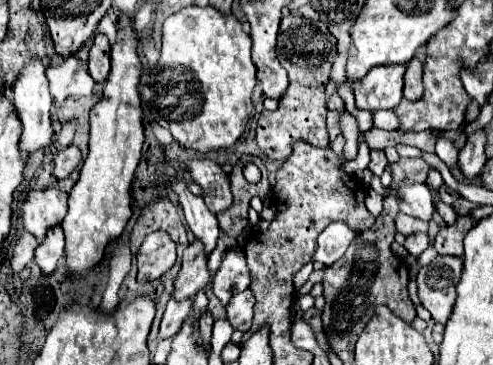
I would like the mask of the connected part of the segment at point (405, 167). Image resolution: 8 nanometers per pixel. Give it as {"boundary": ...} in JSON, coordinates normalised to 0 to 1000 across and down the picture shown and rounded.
{"boundary":[[[813,433],[805,449],[793,449],[797,466],[797,499],[809,499],[809,488],[834,488],[834,499],[862,499],[870,449],[858,433]]]}

